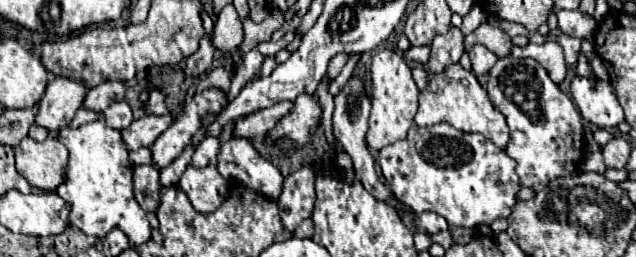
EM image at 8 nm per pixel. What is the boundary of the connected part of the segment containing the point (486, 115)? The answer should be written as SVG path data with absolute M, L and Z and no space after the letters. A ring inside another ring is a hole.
M453 64L451 68L447 68L447 72L439 76L429 74L429 86L419 96L419 110L417 110L415 122L417 126L447 122L461 132L479 132L499 148L505 148L509 142L509 128L505 122L505 116L493 106L487 90L477 82L475 74L469 70L463 70L461 64Z

